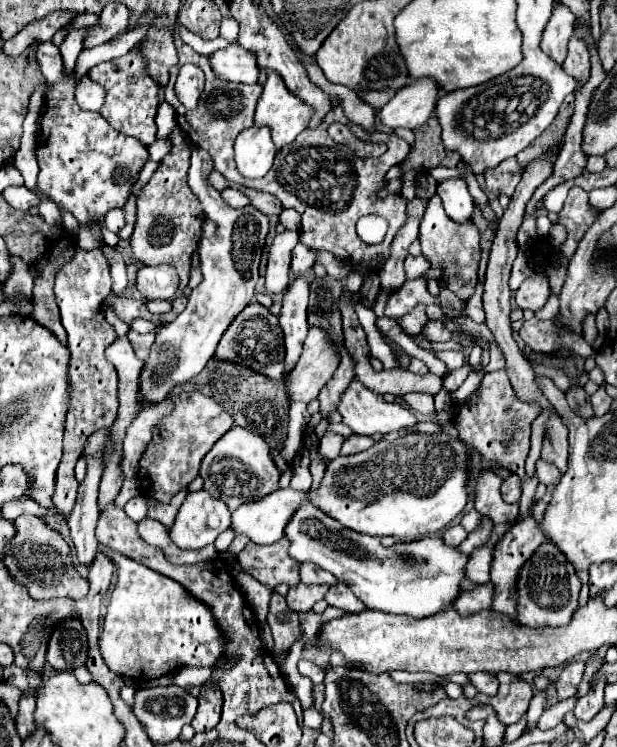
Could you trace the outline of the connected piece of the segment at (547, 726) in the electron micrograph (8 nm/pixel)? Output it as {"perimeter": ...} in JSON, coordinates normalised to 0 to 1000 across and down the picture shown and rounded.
{"perimeter":[[[929,932],[887,948],[883,954],[877,957],[877,963],[874,963],[874,976],[887,979],[901,973],[911,967],[912,954],[919,954],[930,949],[935,937],[935,932]]]}

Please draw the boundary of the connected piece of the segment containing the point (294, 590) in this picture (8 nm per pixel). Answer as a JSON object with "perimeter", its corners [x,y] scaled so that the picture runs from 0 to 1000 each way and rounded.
{"perimeter":[[[485,780],[481,786],[472,786],[464,797],[465,810],[472,818],[501,818],[511,805],[524,802],[527,794],[533,791],[533,783],[494,783]]]}

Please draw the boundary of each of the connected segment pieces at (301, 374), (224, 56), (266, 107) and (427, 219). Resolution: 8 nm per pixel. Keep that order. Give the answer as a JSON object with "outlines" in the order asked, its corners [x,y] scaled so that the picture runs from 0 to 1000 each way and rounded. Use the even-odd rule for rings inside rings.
{"outlines":[[[[504,438],[485,483],[465,499],[465,507],[459,507],[468,534],[488,539],[504,539],[514,534],[520,518],[536,507],[546,489],[546,462],[530,454],[527,443]]],[[[371,60],[365,66],[342,71],[339,84],[352,106],[378,108],[378,111],[417,111],[420,87],[413,71],[387,60]]],[[[436,95],[436,98],[433,98],[433,108],[429,108],[429,114],[426,114],[426,127],[420,130],[420,138],[417,138],[413,170],[436,170],[436,173],[439,173],[439,186],[442,186],[446,197],[455,199],[455,197],[468,194],[468,191],[498,170],[504,154],[507,154],[507,146],[504,146],[498,138],[491,138],[488,133],[481,133],[481,130],[462,116],[459,106],[455,106],[449,98]]],[[[702,261],[689,277],[689,288],[682,293],[682,309],[679,309],[679,323],[686,341],[699,349],[699,355],[715,355],[721,360],[721,371],[728,373],[728,387],[750,403],[757,406],[760,398],[770,392],[773,382],[773,360],[780,349],[780,315],[773,301],[763,299],[737,299],[718,280],[712,261]]]]}

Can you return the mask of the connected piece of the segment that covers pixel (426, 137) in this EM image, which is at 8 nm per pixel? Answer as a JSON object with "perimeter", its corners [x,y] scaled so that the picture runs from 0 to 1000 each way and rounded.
{"perimeter":[[[699,157],[686,170],[676,170],[673,175],[673,194],[666,205],[660,207],[653,218],[653,229],[676,226],[679,232],[695,226],[695,224],[741,224],[747,216],[741,205],[724,202],[715,191],[715,170],[705,157]]]}

